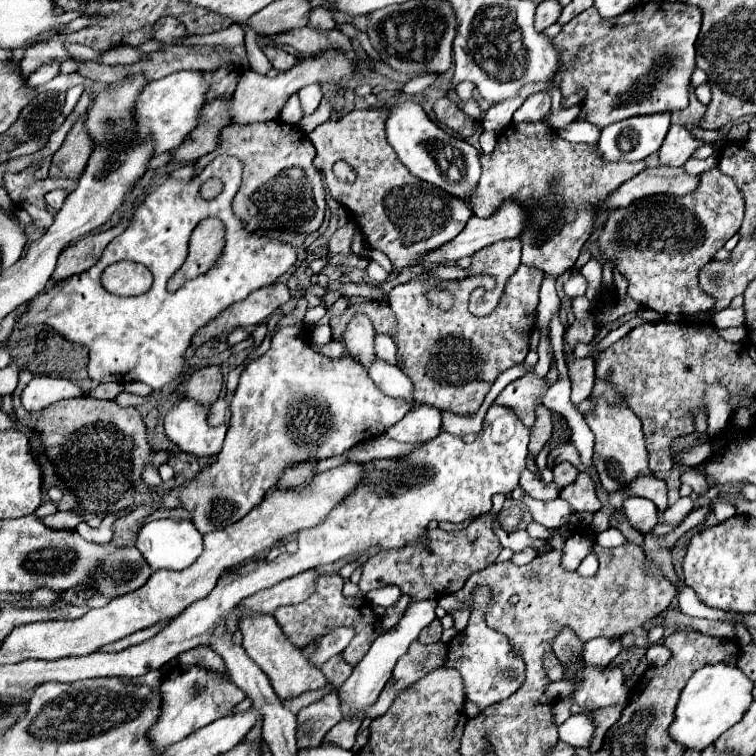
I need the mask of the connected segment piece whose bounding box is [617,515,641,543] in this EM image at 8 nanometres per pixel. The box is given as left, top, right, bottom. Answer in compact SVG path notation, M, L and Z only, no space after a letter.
M623 515L617 517L617 529L619 529L629 541L633 541L633 543L641 543L641 535L629 525L629 521L627 521Z

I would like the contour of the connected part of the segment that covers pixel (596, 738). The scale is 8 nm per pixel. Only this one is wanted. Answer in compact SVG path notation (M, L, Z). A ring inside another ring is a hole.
M605 707L605 709L595 709L593 711L593 725L595 725L595 735L593 735L593 743L591 743L591 751L597 753L601 749L603 743L603 735L605 731L619 719L621 709L619 707Z

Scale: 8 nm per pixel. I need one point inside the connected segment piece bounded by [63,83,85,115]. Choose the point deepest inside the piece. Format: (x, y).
(74, 93)

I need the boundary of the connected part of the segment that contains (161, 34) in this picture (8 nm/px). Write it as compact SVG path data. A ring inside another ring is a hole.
M165 17L155 25L155 39L159 39L165 45L171 45L185 35L185 25L175 17Z

